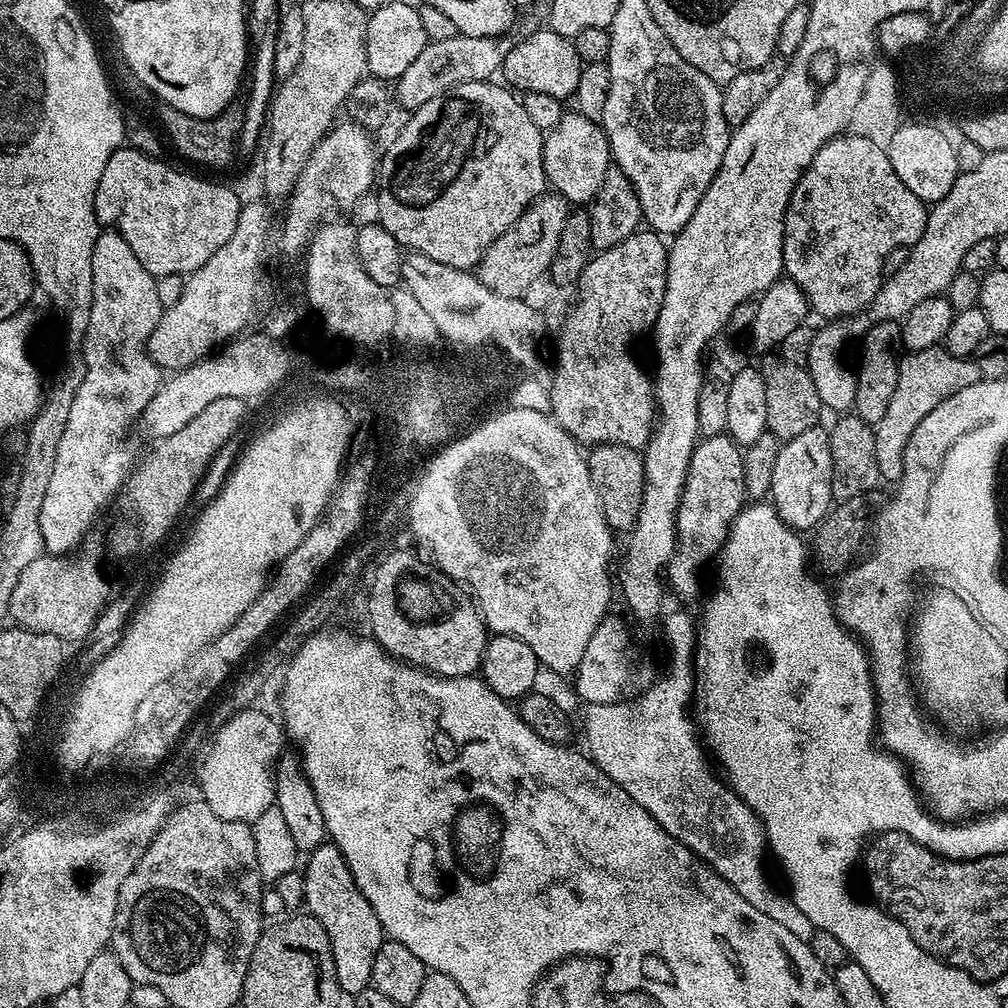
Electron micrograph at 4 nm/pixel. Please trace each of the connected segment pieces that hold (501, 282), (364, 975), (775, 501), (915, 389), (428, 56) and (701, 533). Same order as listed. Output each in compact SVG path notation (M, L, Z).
M545 194L535 200L510 226L510 230L502 233L484 251L484 256L478 265L478 277L495 294L505 298L520 298L525 295L527 288L547 273L552 267L552 259L558 250L558 238L562 238L562 226L566 226L566 218L570 205L559 194Z
M319 844L307 853L306 860L304 900L308 903L307 911L318 918L318 922L322 922L322 930L326 930L326 938L330 938L330 950L334 954L334 970L338 974L341 993L348 995L349 992L349 997L355 998L372 983L374 954L378 954L386 939L384 927L382 922L378 922L378 914L374 914L374 906L366 902L366 894L362 894L356 885L346 858L335 844Z
M817 426L798 434L798 438L783 441L778 462L774 462L771 503L782 519L797 529L815 529L833 507L832 455L828 432Z
M943 346L908 352L899 357L899 362L898 386L894 386L894 395L890 397L890 406L886 406L886 414L882 414L880 421L874 425L874 458L878 458L880 479L884 482L899 481L904 473L904 451L910 442L910 434L918 430L918 422L922 422L930 410L946 402L946 398L982 379L975 359L950 354Z
M456 35L442 41L429 40L427 46L414 58L414 63L395 81L394 92L399 103L405 109L415 110L420 108L430 98L438 98L449 92L455 84L465 84L482 80L491 81L492 76L504 67L504 59L510 47L509 41L504 38L487 36L486 38L474 38L473 36Z
M705 436L692 451L690 466L686 474L686 482L682 490L680 505L676 511L676 552L670 558L666 569L666 584L684 600L692 600L700 592L700 571L708 559L715 557L724 547L724 539L736 520L741 508L745 507L746 493L744 490L744 454L741 445L731 436Z

